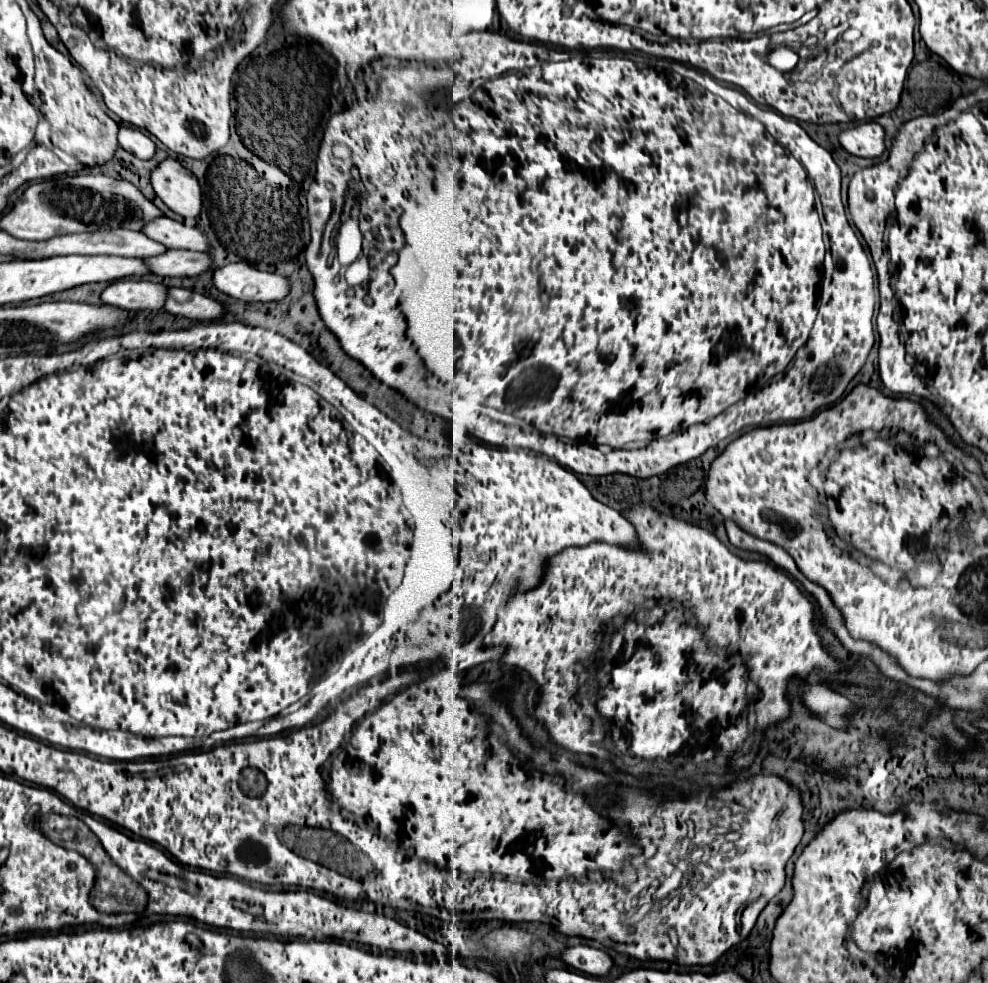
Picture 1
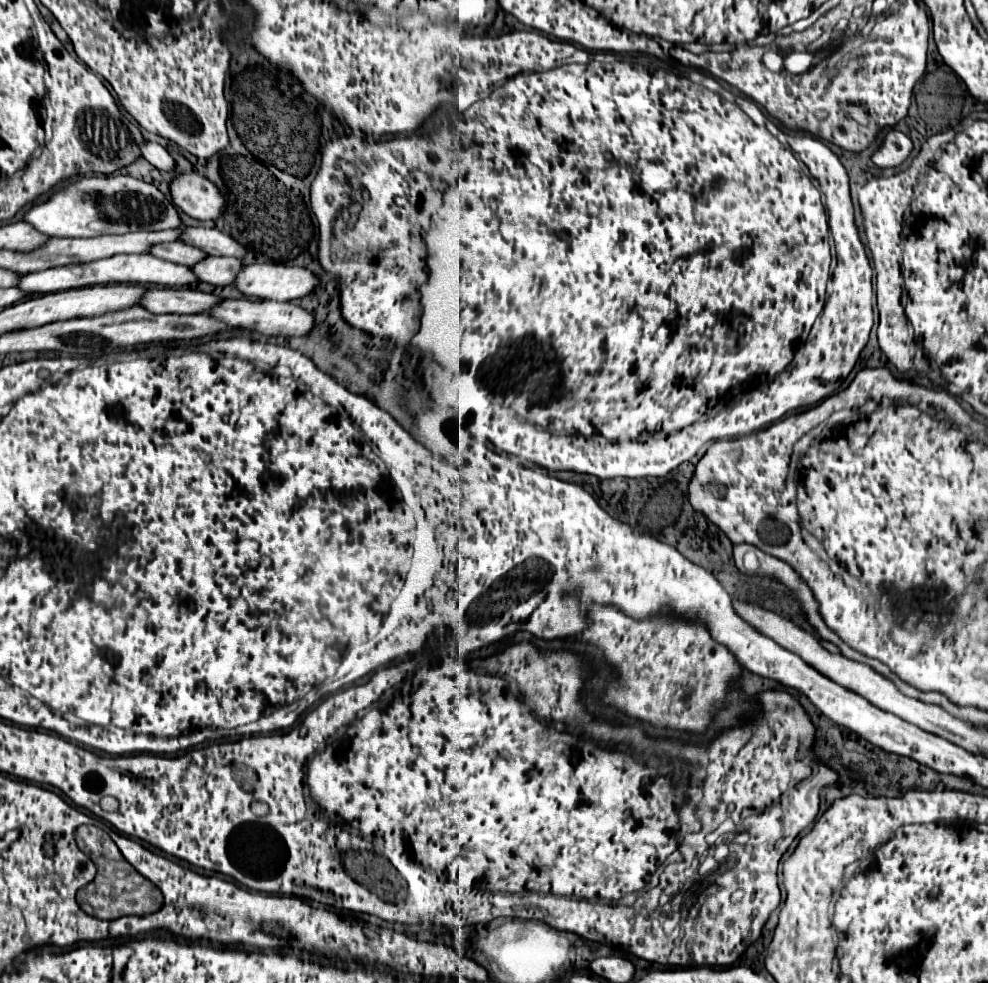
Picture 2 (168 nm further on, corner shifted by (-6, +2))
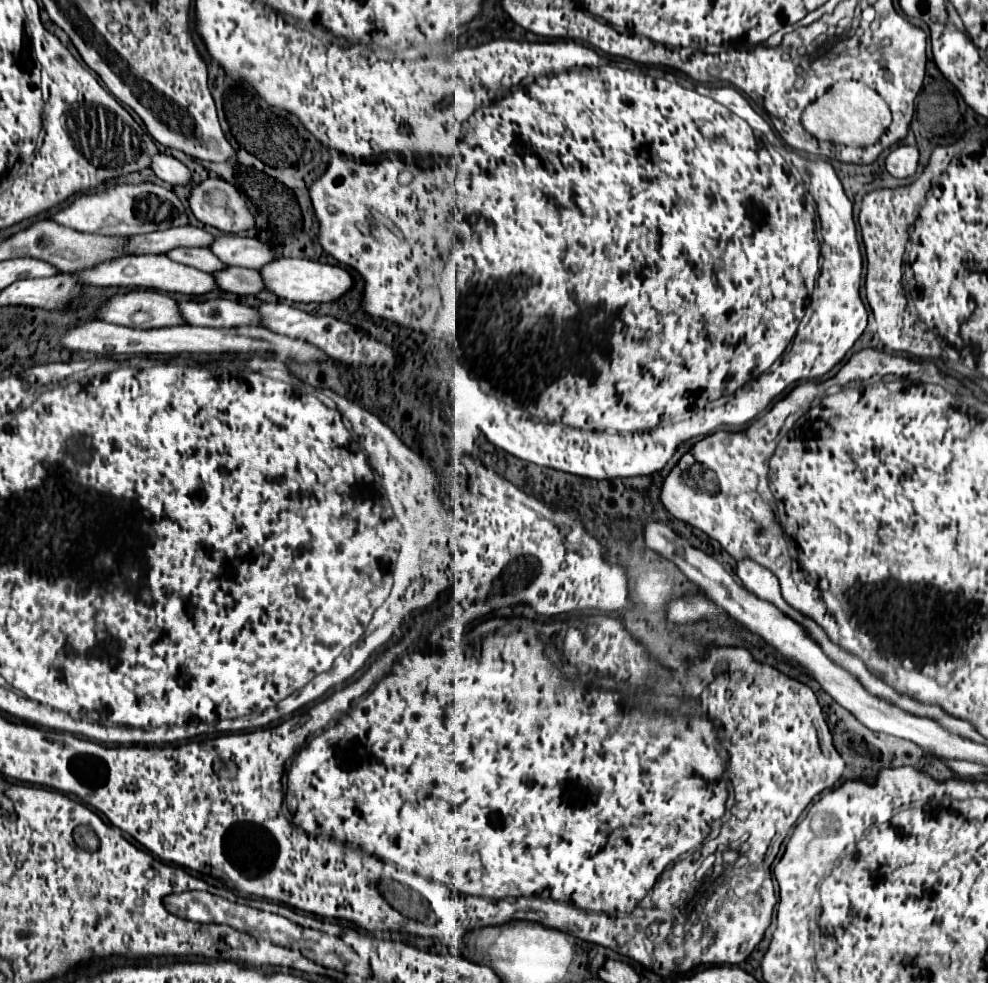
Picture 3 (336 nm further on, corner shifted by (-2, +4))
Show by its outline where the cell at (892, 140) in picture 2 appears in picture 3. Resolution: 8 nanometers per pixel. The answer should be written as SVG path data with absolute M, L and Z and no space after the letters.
M908 145L896 147L886 157L886 169L888 169L888 173L892 177L898 177L898 179L912 177L916 173L916 169L918 169L918 163L920 163L918 147L908 147Z

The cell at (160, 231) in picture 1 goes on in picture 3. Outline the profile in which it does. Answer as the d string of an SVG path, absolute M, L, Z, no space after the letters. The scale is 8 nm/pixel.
M220 235L210 245L210 251L230 267L246 267L246 269L262 269L264 263L278 259L280 255L268 247L266 243L254 237L238 237L238 235Z

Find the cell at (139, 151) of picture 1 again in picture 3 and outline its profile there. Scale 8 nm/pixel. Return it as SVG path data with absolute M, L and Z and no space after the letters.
M154 155L152 157L152 171L170 185L188 185L190 183L190 171L186 165L182 165L178 159L168 155Z

